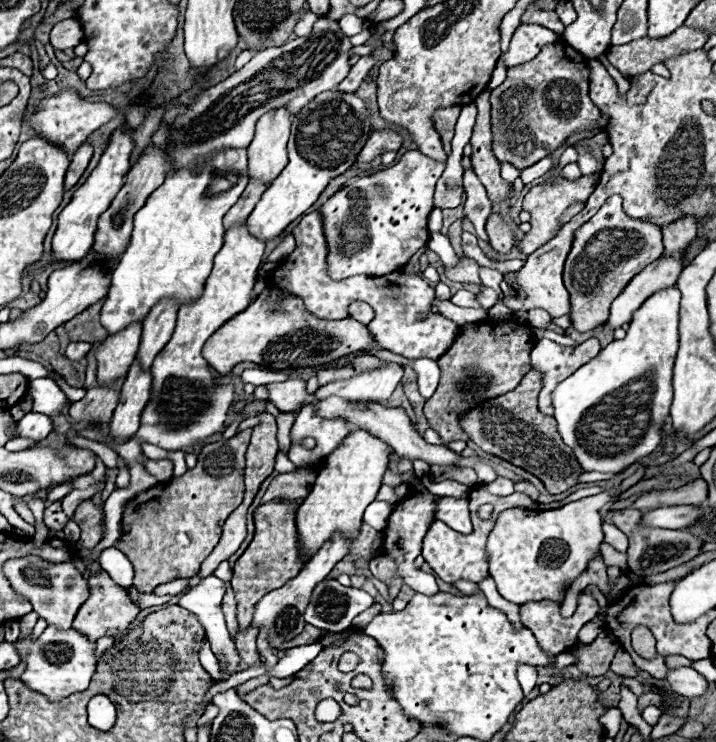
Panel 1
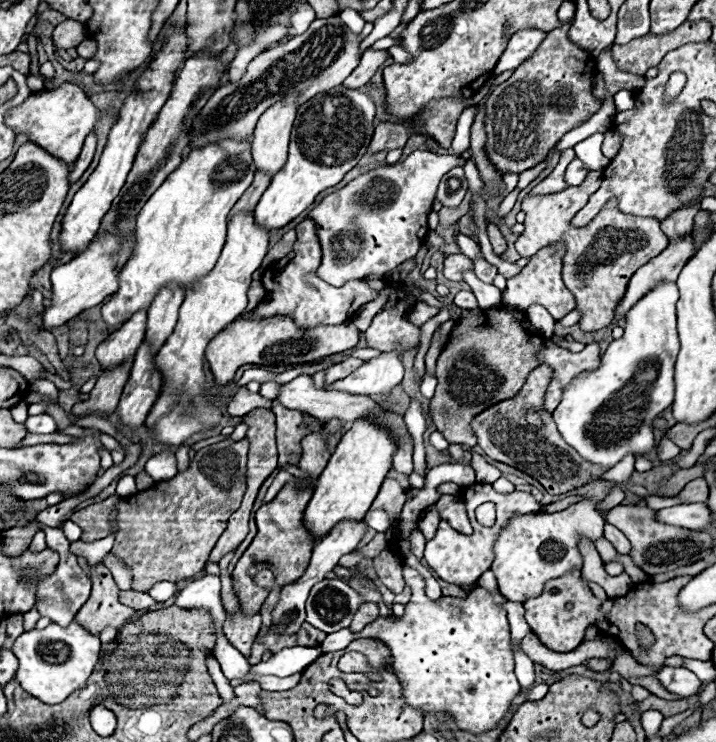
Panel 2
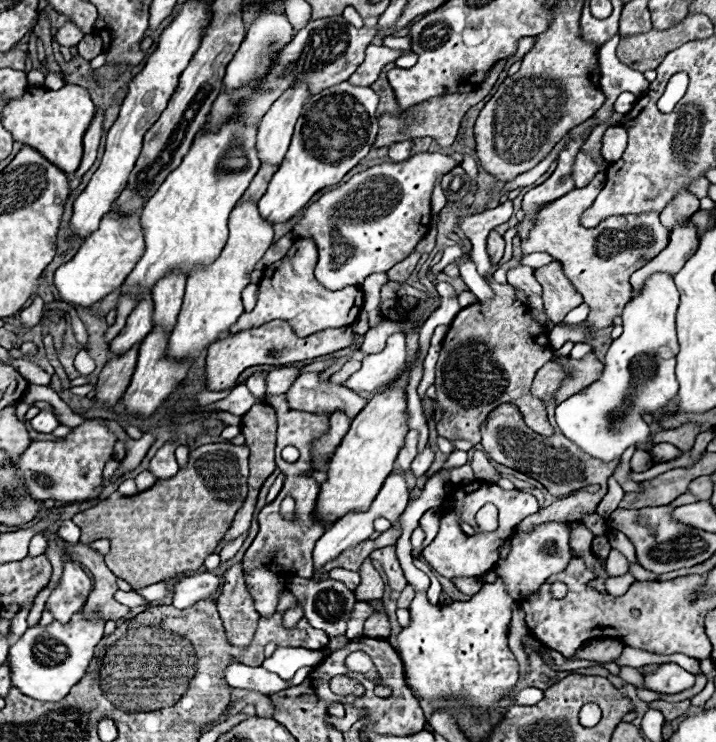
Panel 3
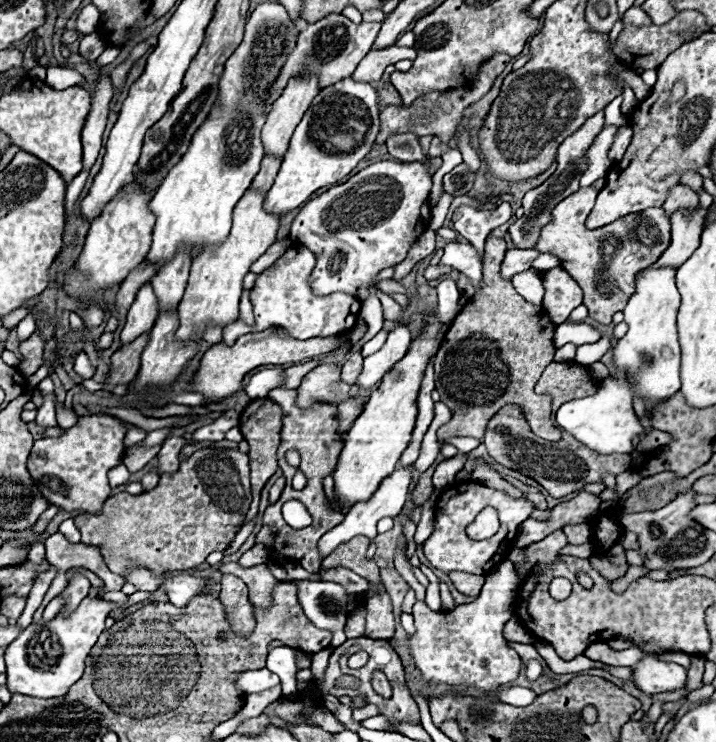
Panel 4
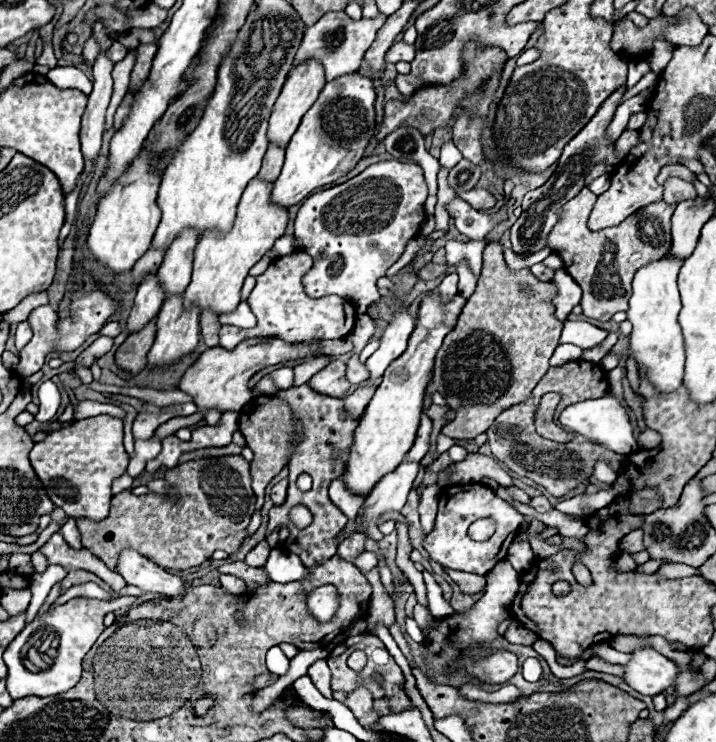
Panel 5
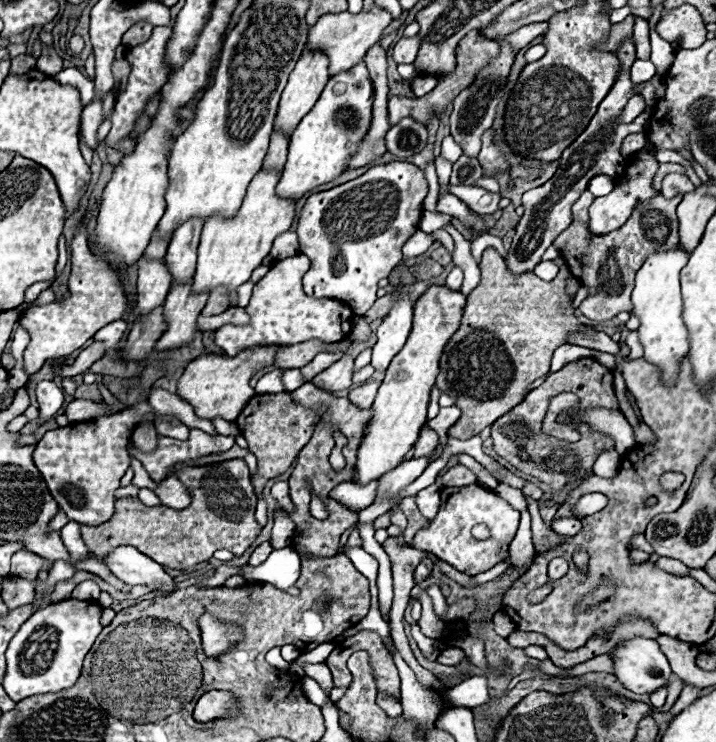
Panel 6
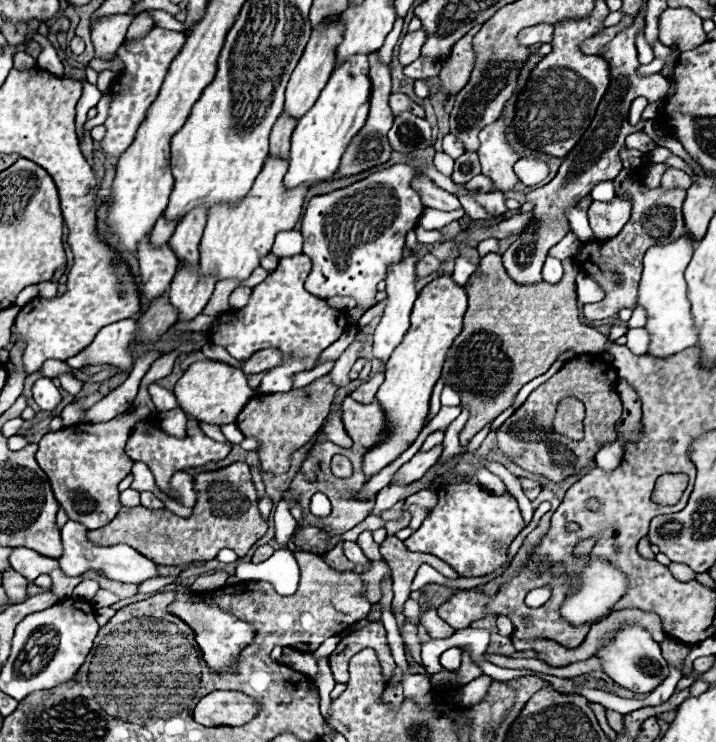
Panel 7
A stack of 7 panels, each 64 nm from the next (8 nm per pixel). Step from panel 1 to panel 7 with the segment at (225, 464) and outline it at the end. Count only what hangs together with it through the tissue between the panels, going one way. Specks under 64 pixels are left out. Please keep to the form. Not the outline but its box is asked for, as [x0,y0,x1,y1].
[88,462,266,566]

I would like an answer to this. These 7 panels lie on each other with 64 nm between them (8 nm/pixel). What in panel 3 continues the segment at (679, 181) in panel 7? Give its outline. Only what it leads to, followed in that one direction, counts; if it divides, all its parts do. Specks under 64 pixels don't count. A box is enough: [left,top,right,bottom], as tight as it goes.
[660,192,700,230]

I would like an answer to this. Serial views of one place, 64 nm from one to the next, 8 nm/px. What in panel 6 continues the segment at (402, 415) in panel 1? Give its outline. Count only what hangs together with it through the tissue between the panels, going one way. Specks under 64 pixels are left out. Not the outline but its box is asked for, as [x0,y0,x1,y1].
[312,354,354,392]

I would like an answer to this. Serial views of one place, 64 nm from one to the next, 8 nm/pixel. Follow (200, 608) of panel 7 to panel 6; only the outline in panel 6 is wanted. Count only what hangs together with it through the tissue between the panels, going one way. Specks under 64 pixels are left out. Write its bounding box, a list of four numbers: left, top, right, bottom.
[198,614,242,656]

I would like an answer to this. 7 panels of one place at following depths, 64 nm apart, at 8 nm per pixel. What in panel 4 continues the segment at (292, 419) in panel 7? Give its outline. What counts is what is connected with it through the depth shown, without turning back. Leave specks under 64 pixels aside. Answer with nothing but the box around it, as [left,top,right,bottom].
[240,398,282,524]

